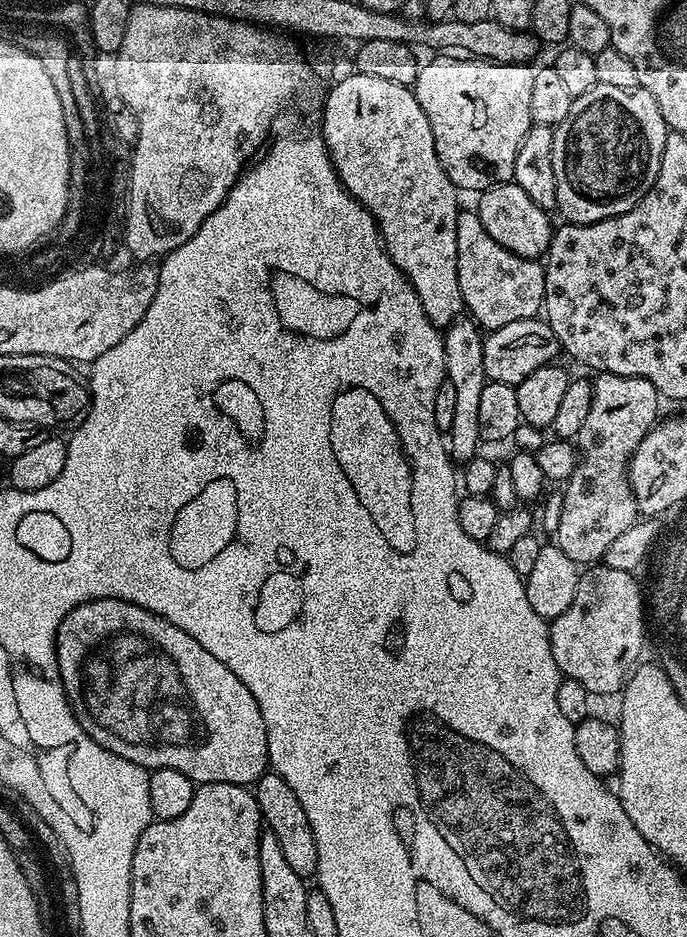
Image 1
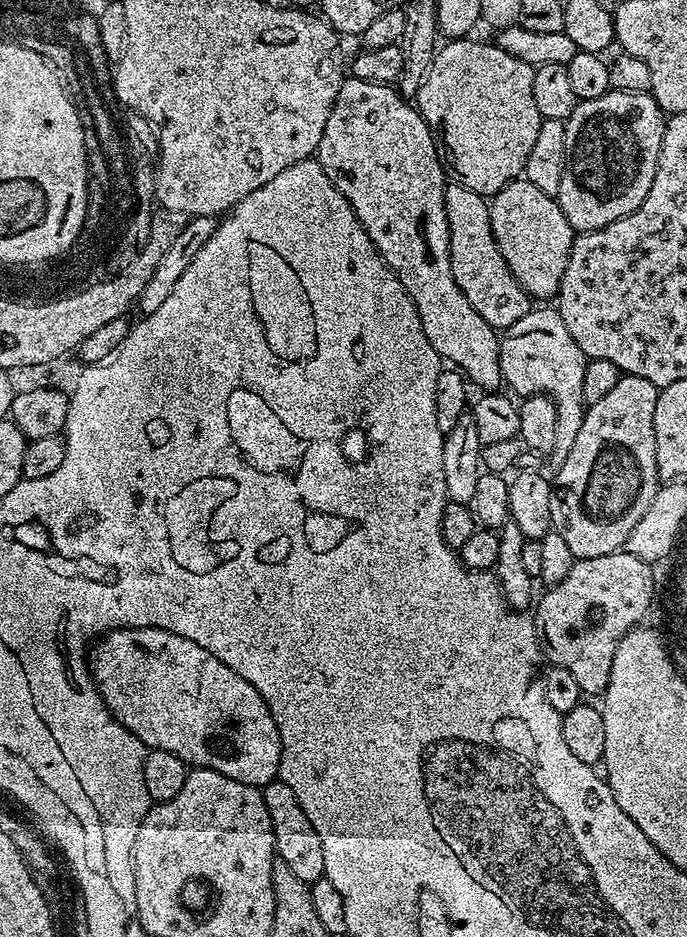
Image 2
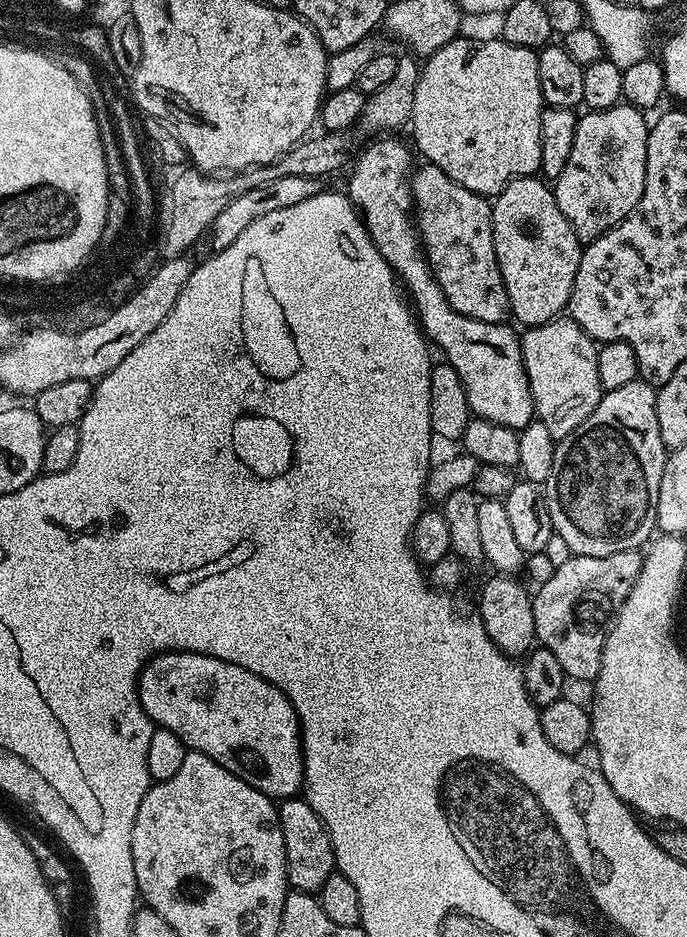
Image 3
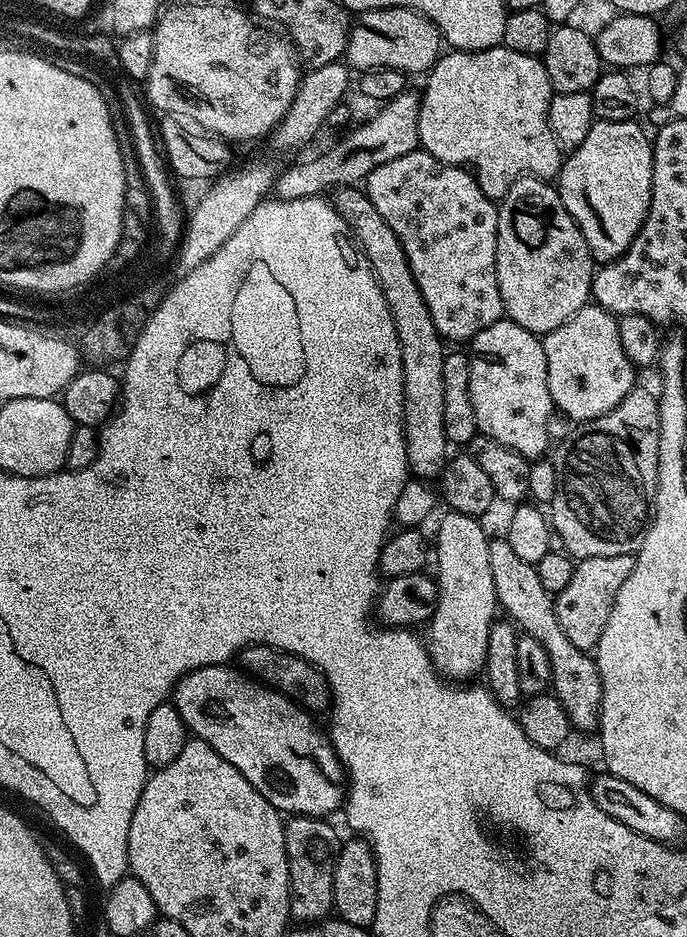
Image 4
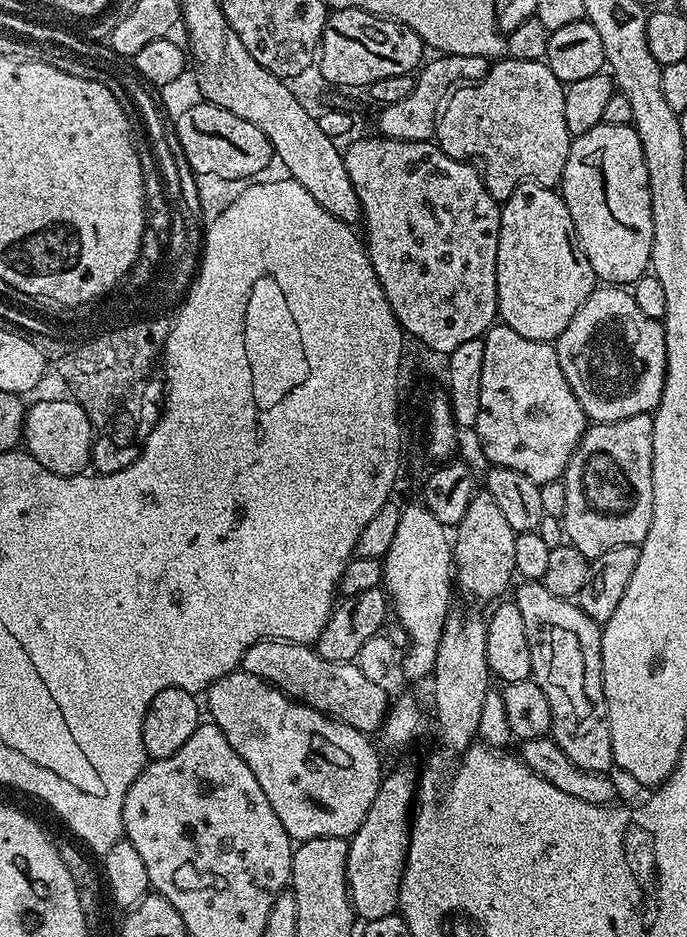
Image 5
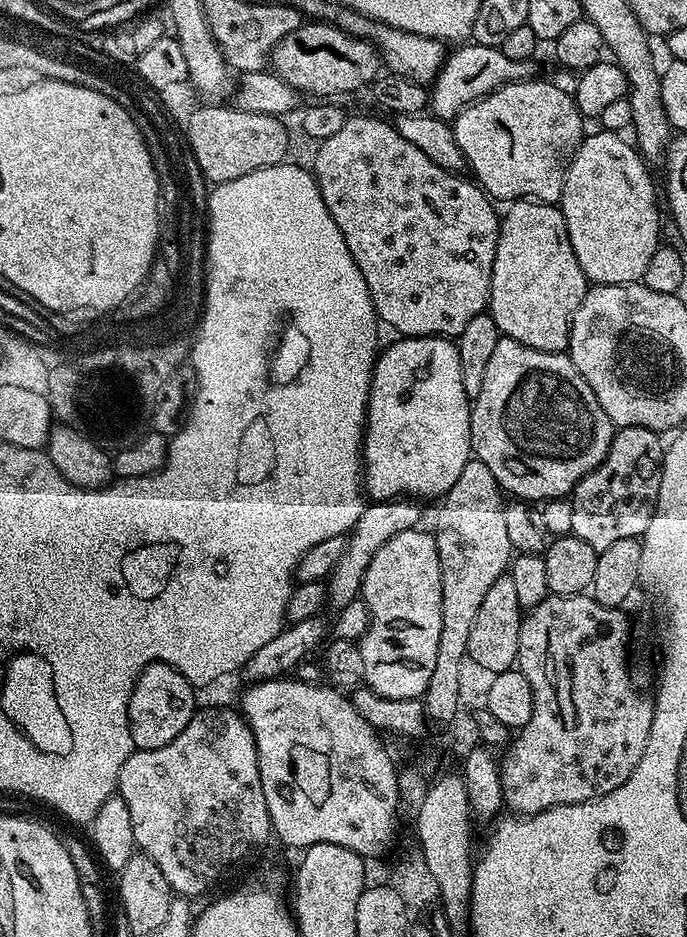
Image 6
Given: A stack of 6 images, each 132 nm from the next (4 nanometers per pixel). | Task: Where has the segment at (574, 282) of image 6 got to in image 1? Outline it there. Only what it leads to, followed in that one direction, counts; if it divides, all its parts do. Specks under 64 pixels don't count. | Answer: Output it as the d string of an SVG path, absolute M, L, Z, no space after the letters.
M515 182L496 184L479 193L478 200L480 200L478 211L482 218L482 226L486 226L486 234L490 234L494 242L506 246L506 250L527 260L540 260L547 253L552 241L554 223L552 224L551 218L548 217L551 215L546 209L538 206L538 202L534 202L526 195L526 190L522 190L522 186L518 186Z

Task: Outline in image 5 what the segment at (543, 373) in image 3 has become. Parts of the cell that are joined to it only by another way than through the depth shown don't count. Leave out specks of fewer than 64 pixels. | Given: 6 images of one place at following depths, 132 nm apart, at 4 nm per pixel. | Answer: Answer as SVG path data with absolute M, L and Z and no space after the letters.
M627 287L593 288L554 343L562 374L566 374L566 382L589 421L613 424L655 409L666 370L664 326L638 310L638 302Z

